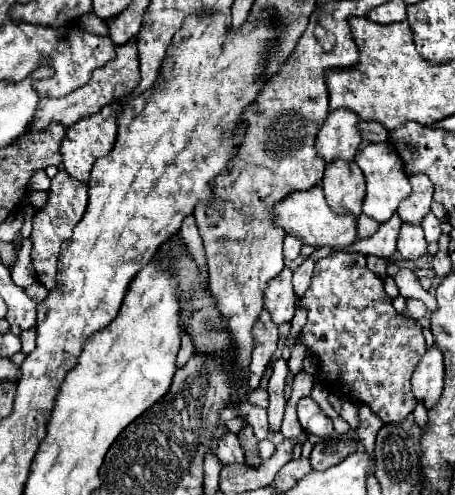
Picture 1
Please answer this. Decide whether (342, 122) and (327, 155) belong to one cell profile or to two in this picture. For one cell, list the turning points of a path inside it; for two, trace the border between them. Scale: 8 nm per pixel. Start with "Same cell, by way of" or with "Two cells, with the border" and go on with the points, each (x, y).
Same cell, by way of (342, 147)

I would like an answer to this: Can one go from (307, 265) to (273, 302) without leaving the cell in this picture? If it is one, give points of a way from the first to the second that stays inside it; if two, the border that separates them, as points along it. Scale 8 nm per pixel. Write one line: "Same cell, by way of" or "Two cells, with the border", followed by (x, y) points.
Two cells, with the border (293, 272), (292, 286), (293, 291), (296, 293), (296, 298), (298, 302)

